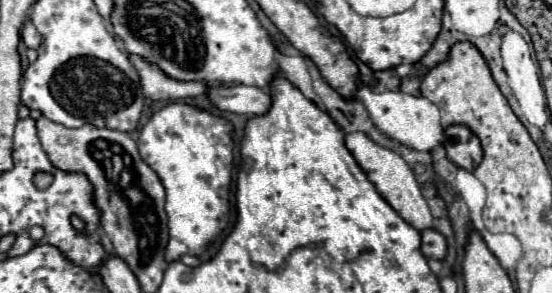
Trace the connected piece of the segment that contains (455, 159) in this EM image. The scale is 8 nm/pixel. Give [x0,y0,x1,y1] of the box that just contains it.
[443,125,483,171]

